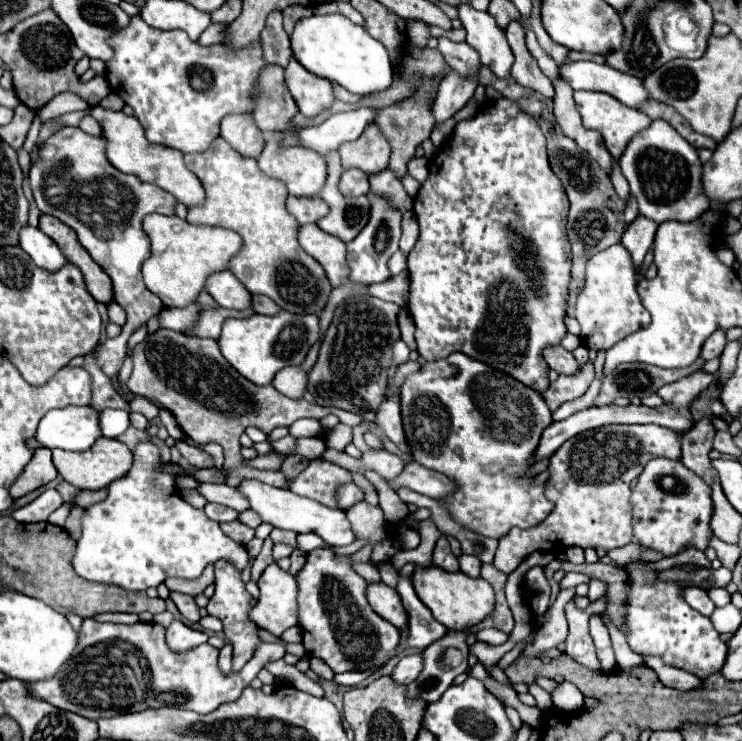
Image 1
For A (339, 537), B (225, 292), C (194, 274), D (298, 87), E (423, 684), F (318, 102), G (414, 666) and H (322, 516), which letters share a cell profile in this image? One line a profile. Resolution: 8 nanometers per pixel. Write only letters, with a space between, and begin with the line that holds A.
A H
B
C
D F
E
G

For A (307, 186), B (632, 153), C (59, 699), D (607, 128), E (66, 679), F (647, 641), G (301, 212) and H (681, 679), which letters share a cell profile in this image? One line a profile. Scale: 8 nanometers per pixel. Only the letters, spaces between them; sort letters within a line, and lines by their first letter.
A
B
C E
D
F
G
H

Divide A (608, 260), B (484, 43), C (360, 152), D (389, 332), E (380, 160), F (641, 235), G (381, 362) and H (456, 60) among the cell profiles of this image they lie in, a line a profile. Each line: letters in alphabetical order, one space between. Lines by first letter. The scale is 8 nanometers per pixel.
A
B
C E
D G
F
H

